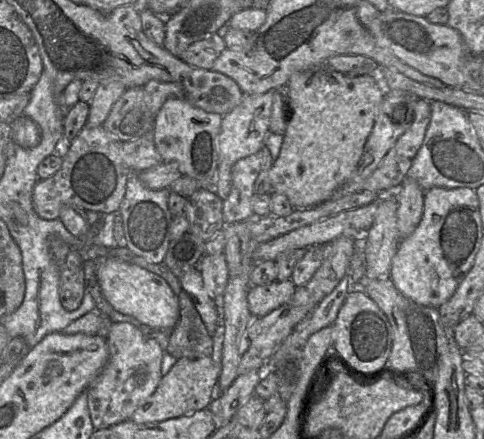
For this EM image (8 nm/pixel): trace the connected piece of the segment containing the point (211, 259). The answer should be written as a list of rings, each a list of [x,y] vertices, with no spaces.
[[[224,253],[204,254],[195,267],[200,271],[204,286],[213,298],[221,298],[229,279]]]

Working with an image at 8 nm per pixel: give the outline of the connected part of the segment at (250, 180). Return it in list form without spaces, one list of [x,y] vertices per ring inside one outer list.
[[[260,149],[257,153],[249,155],[245,158],[238,160],[232,167],[231,177],[232,177],[232,187],[228,197],[223,200],[222,206],[222,216],[225,224],[231,224],[234,222],[246,221],[251,217],[258,217],[254,215],[252,209],[252,197],[254,193],[254,184],[258,174],[262,170],[262,161],[263,161],[263,151]]]

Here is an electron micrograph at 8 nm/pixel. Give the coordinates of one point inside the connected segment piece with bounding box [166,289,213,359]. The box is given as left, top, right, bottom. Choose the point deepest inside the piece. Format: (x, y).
(190, 339)

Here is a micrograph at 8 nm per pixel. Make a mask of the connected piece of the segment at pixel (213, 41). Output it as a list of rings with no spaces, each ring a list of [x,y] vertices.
[[[214,33],[188,46],[180,59],[192,66],[212,70],[215,60],[224,49],[226,49],[224,38]]]

